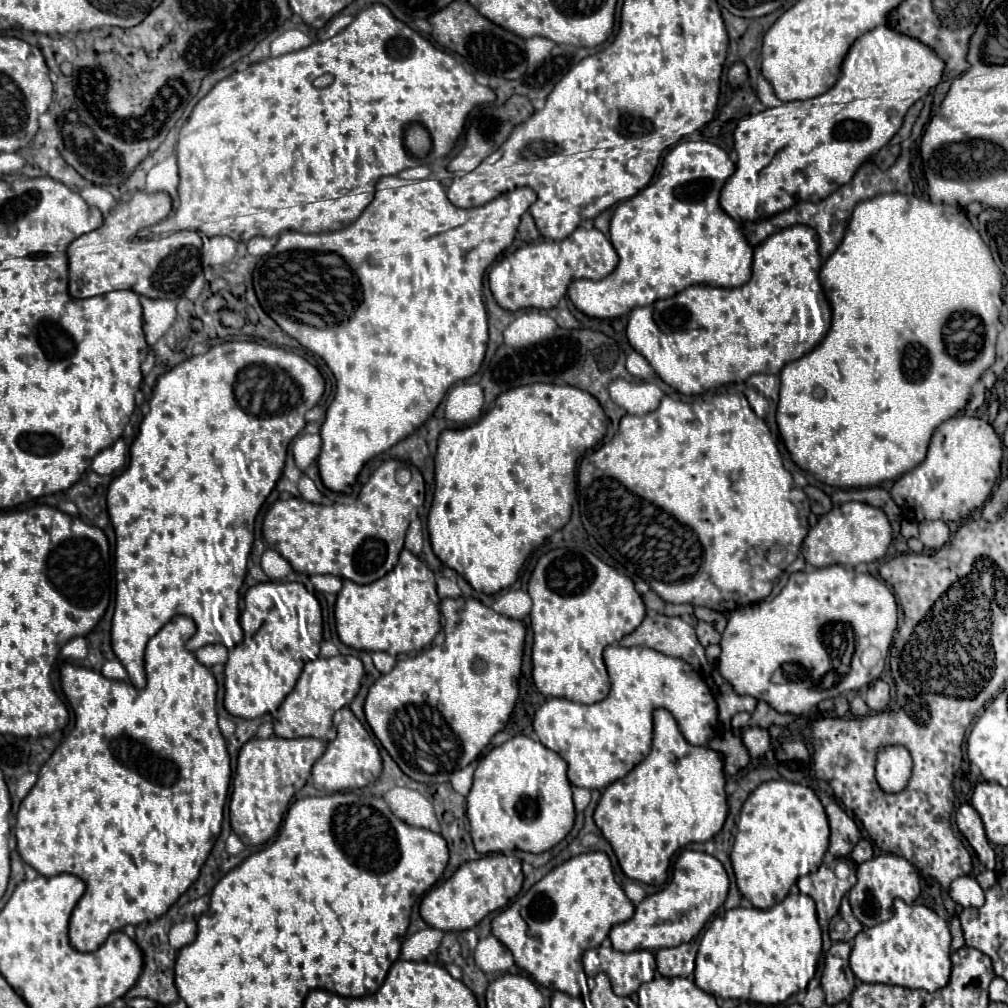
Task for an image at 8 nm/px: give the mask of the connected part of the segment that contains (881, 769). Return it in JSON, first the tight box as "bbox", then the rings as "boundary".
{"bbox":[876,746,912,792],"boundary":[[[887,746],[878,752],[876,780],[886,792],[898,792],[912,774],[912,758],[904,746]]]}

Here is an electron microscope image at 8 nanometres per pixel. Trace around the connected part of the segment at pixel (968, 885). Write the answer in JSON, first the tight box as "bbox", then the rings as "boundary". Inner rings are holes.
{"bbox":[950,878,984,908],"boundary":[[[956,878],[954,886],[950,886],[950,896],[954,902],[962,904],[964,908],[978,908],[984,904],[984,890],[974,878]]]}

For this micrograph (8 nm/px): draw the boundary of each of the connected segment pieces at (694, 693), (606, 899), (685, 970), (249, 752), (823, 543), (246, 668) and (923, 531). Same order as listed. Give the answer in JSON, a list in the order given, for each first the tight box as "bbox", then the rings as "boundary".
[{"bbox":[532,646,718,790],"boundary":[[[608,646],[603,659],[612,690],[602,702],[586,706],[566,698],[548,698],[532,722],[540,742],[566,760],[568,780],[574,786],[604,790],[640,764],[650,754],[654,708],[670,710],[690,744],[708,744],[716,736],[718,712],[714,692],[688,662],[644,646]]]},{"bbox":[492,852,634,1005],"boundary":[[[588,852],[566,860],[522,894],[518,904],[508,906],[492,920],[492,934],[514,954],[516,964],[538,984],[550,988],[552,995],[556,991],[566,992],[582,998],[585,1005],[591,1004],[582,954],[598,948],[614,924],[634,916],[634,904],[614,880],[608,854]]]},{"bbox":[656,944,696,978],"boundary":[[[680,944],[674,948],[660,948],[656,952],[658,972],[666,978],[690,976],[694,972],[696,948],[692,944]]]},{"bbox":[230,736,326,846],"boundary":[[[270,736],[266,740],[254,738],[248,740],[240,754],[238,754],[238,768],[232,782],[232,796],[230,796],[230,824],[234,834],[250,846],[258,846],[268,842],[298,788],[302,788],[310,776],[314,762],[324,754],[326,742],[316,738],[278,738]]]},{"bbox":[802,502,892,568],"boundary":[[[846,502],[834,506],[808,532],[808,536],[802,542],[802,556],[814,568],[824,568],[830,564],[840,566],[856,566],[860,562],[870,564],[886,554],[890,542],[892,542],[892,528],[886,514],[880,508],[866,506],[864,502]]]},{"bbox":[224,582,322,718],"boundary":[[[262,582],[248,588],[244,596],[246,608],[240,616],[240,626],[244,630],[244,640],[234,650],[226,662],[226,696],[224,706],[232,716],[240,718],[260,718],[264,714],[276,714],[282,700],[292,692],[304,664],[316,660],[320,654],[322,640],[322,608],[312,592],[298,582]]]},{"bbox":[920,520,950,550],"boundary":[[[932,520],[932,522],[920,522],[920,542],[928,550],[938,550],[942,548],[950,538],[948,526],[942,520]]]}]

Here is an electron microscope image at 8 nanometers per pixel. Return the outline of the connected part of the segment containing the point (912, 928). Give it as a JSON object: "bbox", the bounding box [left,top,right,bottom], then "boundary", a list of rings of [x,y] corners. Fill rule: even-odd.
{"bbox":[850,900,950,992],"boundary":[[[894,900],[894,916],[872,928],[864,928],[856,938],[850,954],[850,968],[862,982],[894,984],[904,988],[922,988],[928,992],[940,990],[950,980],[950,928],[944,918],[924,904],[906,904]]]}

